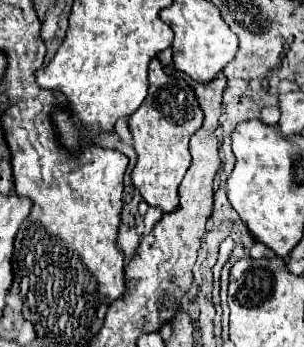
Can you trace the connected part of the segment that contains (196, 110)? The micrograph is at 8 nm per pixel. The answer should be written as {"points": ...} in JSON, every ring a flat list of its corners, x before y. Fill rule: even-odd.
{"points":[[152,59,148,69,148,97,128,123,134,137,134,149,138,153,138,163,132,171,132,183,138,187,142,199,150,207,170,213,180,205,178,185,190,167,188,141,202,127,202,109,198,107,196,95,184,79,166,75,162,63]]}

